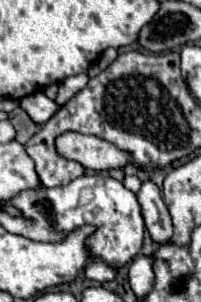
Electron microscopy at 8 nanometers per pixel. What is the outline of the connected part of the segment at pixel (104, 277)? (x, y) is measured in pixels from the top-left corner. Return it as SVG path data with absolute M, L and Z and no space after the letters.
M89 261L89 269L85 269L85 277L95 279L99 283L115 281L117 279L117 269L113 269L111 265L105 265L105 263L91 263Z

